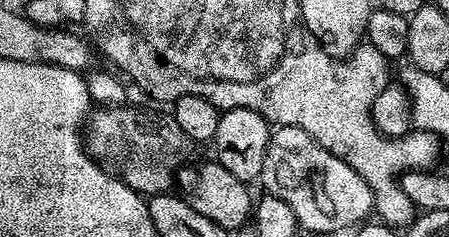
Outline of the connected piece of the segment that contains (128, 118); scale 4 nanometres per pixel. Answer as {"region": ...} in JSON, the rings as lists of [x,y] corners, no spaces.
{"region":[[[130,106],[95,108],[86,123],[84,149],[98,166],[109,175],[121,179],[137,193],[148,197],[163,194],[173,186],[186,138],[173,115],[169,119],[162,119],[164,111],[159,108]]]}

